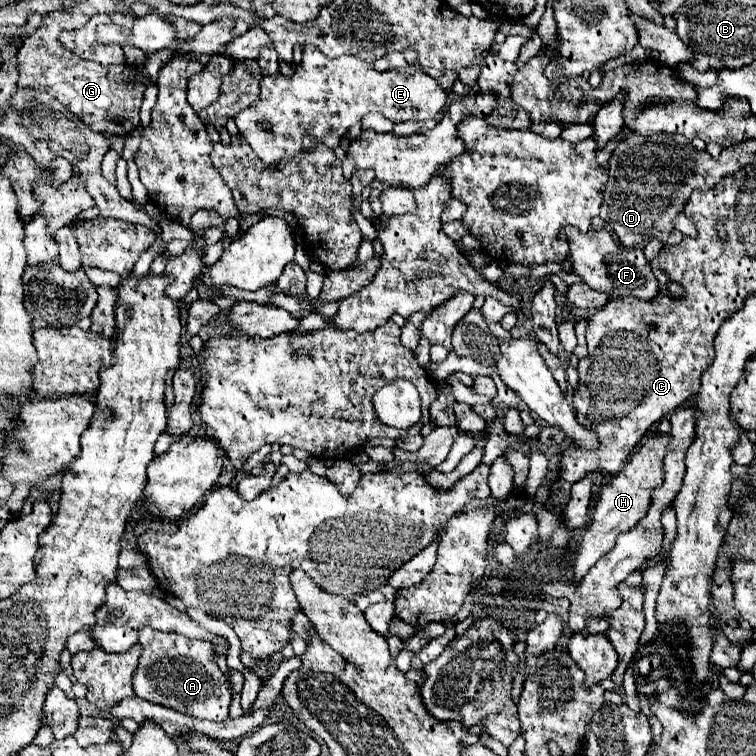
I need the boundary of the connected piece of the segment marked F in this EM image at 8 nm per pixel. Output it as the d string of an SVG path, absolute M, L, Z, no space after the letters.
M565 228L565 234L569 238L569 258L573 262L573 272L589 284L593 290L603 290L617 296L635 296L641 300L651 300L661 292L655 272L651 270L651 264L647 262L643 250L623 250L605 228L589 230L587 234L577 232L577 228Z

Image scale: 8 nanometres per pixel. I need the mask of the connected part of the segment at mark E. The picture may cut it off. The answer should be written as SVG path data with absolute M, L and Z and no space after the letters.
M305 46L303 60L295 66L295 72L291 76L283 76L281 72L277 72L275 76L263 76L257 102L253 102L249 108L239 112L235 116L235 124L239 128L239 134L255 150L255 154L265 164L275 166L281 158L287 158L291 154L301 154L303 150L311 148L315 142L333 144L333 148L337 148L345 132L353 124L361 122L361 118L369 112L379 112L395 124L407 122L407 120L437 118L445 106L445 98L447 94L443 92L437 80L433 80L431 76L411 66L403 70L393 70L393 72L377 72L373 64L367 64L355 56L341 56L337 60L329 60L317 48Z

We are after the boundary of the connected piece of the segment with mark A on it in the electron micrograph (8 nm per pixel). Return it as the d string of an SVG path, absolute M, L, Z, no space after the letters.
M153 628L139 630L139 642L143 646L139 668L133 678L135 696L185 712L193 718L223 722L227 720L231 692L227 676L219 670L213 646L205 640L193 640L179 634L167 634Z

